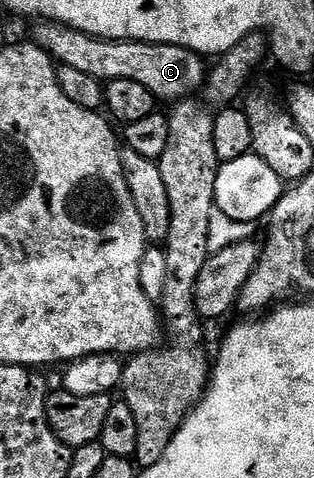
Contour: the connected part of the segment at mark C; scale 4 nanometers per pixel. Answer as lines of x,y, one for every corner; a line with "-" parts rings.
43,21
38,25
40,27
35,31
34,42
42,47
56,64
81,69
81,73
89,73
89,77
94,79
138,81
140,85
145,85
145,89
153,92
159,101
185,99
194,96
204,86
204,56
190,51
187,47
168,43
132,43
129,39
96,39
94,35
86,35
84,31
54,21

